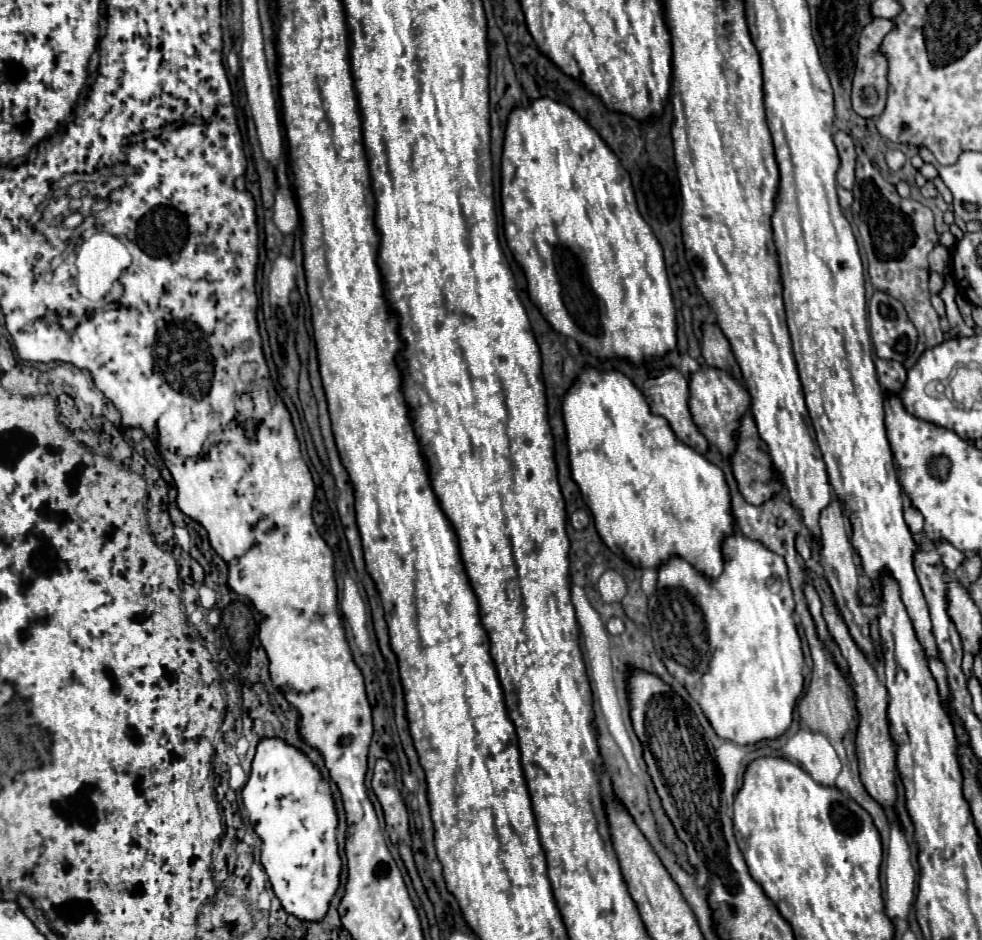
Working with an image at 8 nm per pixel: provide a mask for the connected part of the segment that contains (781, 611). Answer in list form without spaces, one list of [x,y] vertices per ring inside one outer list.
[[[734,533],[726,539],[724,543],[724,571],[718,579],[708,581],[704,575],[700,575],[688,561],[672,557],[666,565],[662,565],[658,569],[658,585],[656,585],[656,595],[650,597],[648,603],[648,617],[650,617],[650,629],[652,629],[652,639],[654,639],[654,647],[658,657],[662,659],[662,663],[666,665],[668,673],[680,681],[684,685],[684,689],[688,691],[688,695],[700,705],[702,713],[706,715],[706,719],[710,721],[712,729],[716,731],[718,737],[734,741],[738,745],[754,745],[758,741],[766,741],[766,739],[778,739],[780,735],[784,735],[790,725],[792,725],[792,717],[794,717],[794,707],[796,701],[804,689],[804,677],[802,677],[802,665],[804,665],[804,653],[802,653],[802,643],[800,637],[796,633],[796,623],[794,623],[794,599],[792,599],[792,589],[788,583],[788,569],[784,563],[784,557],[772,553],[770,549],[766,549],[764,545],[760,545],[758,541],[752,541],[740,533]]]

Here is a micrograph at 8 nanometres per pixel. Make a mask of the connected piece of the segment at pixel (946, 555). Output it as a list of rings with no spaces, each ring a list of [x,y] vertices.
[[[940,543],[938,545],[938,551],[940,551],[940,555],[942,555],[942,565],[952,573],[952,571],[956,571],[962,563],[964,563],[964,559],[966,559],[966,555],[962,553],[962,551],[958,551],[954,545],[950,545],[950,543]]]

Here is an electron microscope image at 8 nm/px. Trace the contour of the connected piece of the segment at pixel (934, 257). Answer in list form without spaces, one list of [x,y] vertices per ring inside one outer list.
[[[936,245],[936,247],[932,249],[932,253],[928,255],[928,261],[930,261],[930,269],[932,269],[932,271],[944,273],[946,263],[950,261],[950,251],[948,251],[944,245]]]

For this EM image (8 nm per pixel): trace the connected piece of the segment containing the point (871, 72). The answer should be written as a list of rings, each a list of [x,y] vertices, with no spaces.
[[[874,19],[870,25],[864,27],[860,41],[858,41],[858,59],[856,59],[856,73],[852,83],[852,107],[862,117],[874,117],[884,111],[886,105],[886,75],[888,75],[888,57],[880,51],[882,39],[894,29],[892,19]]]

